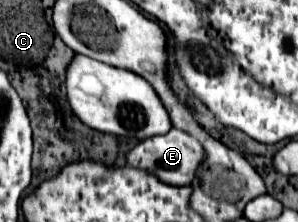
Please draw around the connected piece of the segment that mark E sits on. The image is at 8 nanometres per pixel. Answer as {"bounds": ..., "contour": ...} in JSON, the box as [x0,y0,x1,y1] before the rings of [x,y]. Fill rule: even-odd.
{"bounds":[125,128,205,186],"contour":[[[171,128],[167,134],[153,136],[153,138],[139,142],[125,156],[129,166],[145,170],[149,174],[155,174],[161,182],[171,184],[171,186],[187,186],[193,180],[195,170],[203,162],[203,158],[205,158],[205,152],[201,150],[201,144],[193,136],[189,136],[177,128]]]}

